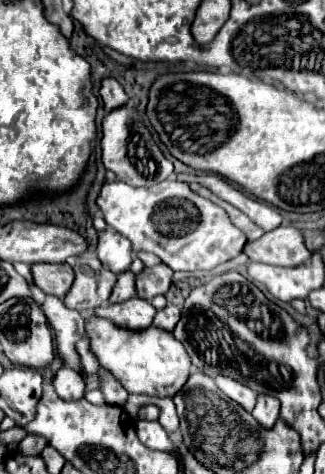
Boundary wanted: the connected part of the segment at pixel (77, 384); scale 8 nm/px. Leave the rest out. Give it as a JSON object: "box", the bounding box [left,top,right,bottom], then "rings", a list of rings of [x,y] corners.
{"box":[54,366,84,400],"rings":[[[62,366],[54,376],[54,390],[64,400],[78,400],[84,396],[84,380],[76,370]]]}

